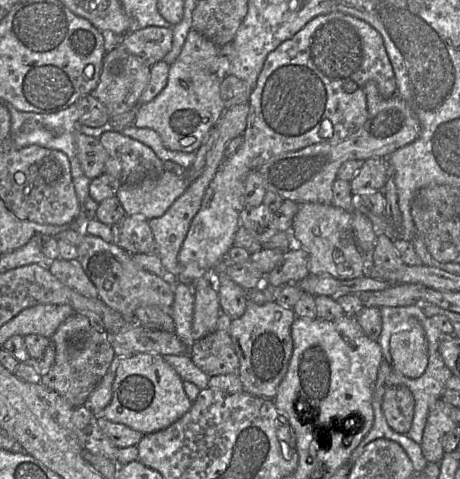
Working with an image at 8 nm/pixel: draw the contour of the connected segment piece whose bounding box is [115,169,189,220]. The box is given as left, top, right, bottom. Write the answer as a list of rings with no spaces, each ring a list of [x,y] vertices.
[[[166,170],[157,177],[134,184],[121,184],[116,197],[126,215],[147,220],[162,216],[188,188],[184,175]]]

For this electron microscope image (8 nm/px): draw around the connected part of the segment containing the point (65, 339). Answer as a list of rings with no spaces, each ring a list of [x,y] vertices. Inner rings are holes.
[[[75,313],[62,322],[53,336],[55,349],[53,366],[43,372],[41,383],[58,393],[74,408],[85,404],[88,397],[116,361],[108,333],[88,317]]]

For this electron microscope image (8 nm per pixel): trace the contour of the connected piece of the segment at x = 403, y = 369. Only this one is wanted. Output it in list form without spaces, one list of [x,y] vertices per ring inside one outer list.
[[[414,317],[402,321],[390,338],[390,354],[395,371],[419,378],[428,364],[428,343],[421,323]]]

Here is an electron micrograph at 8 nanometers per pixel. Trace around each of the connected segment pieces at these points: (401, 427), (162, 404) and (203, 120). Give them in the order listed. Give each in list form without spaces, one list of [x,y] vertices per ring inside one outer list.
[[[388,386],[381,408],[388,425],[394,431],[400,434],[409,432],[414,416],[415,399],[407,386]]]
[[[140,353],[117,359],[112,399],[100,416],[145,435],[169,427],[188,412],[192,405],[185,393],[183,380],[163,356]]]
[[[191,28],[180,55],[169,64],[166,86],[153,100],[138,106],[133,125],[156,131],[169,150],[196,152],[211,128],[218,123],[225,106],[220,96],[221,79],[215,73],[194,68],[194,64],[216,56],[219,49],[220,46]]]

